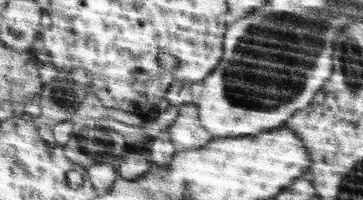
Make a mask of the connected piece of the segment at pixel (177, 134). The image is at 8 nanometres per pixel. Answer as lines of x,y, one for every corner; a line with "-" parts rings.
196,101
181,105
181,114
170,131
178,152
208,146
214,140
213,133
202,123
201,109

